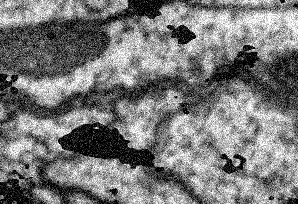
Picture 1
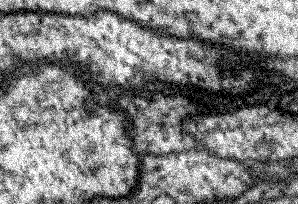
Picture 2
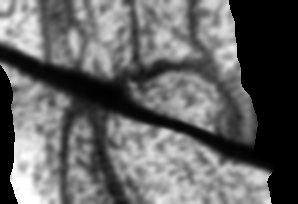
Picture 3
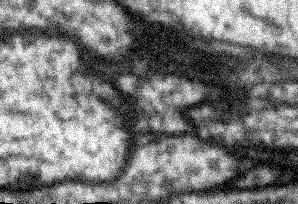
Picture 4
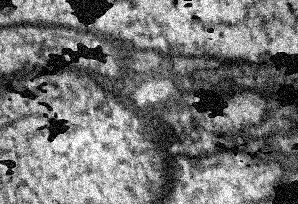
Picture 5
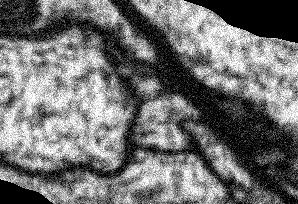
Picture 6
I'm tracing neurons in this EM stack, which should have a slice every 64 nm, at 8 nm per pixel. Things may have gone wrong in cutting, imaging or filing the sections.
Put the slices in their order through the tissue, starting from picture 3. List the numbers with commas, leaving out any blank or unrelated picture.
3, 5, 4, 2, 6, 1

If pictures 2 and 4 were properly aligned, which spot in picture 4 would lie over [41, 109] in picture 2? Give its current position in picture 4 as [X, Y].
[26, 81]

